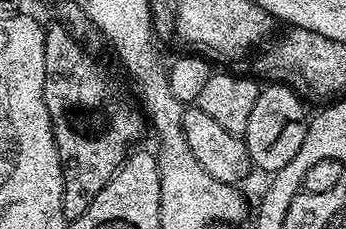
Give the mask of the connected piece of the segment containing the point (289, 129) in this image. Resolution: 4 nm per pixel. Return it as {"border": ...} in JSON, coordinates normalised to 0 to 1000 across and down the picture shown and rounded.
{"border":[[[775,371],[754,393],[746,441],[734,441],[734,476],[723,476],[723,528],[711,528],[699,594],[743,734],[754,729],[772,755],[789,755],[847,699],[873,638],[893,533],[884,498],[879,502],[876,459],[882,463],[870,419],[838,380]]]}

